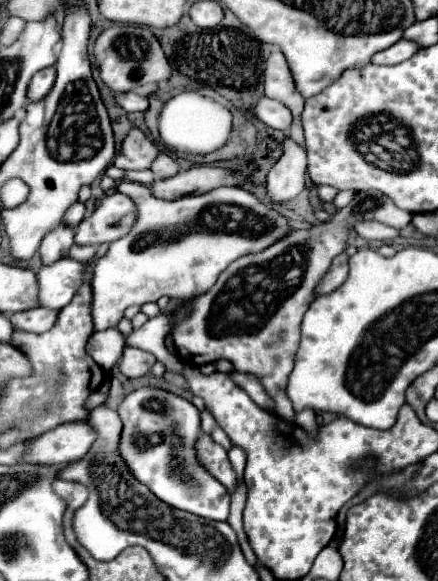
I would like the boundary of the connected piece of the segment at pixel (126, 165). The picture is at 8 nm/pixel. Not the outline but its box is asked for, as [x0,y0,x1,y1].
[112,129,160,171]

